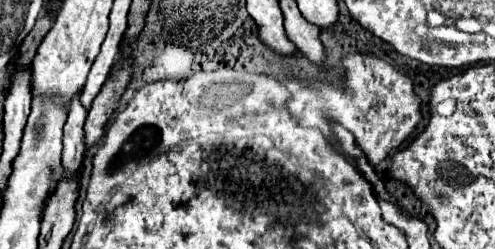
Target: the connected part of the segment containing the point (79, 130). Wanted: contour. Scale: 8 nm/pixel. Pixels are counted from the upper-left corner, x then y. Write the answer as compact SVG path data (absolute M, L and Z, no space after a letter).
M80 92L76 100L72 100L70 114L64 126L64 152L62 152L62 166L64 176L72 176L84 158L84 122L86 122L86 108L80 104Z

